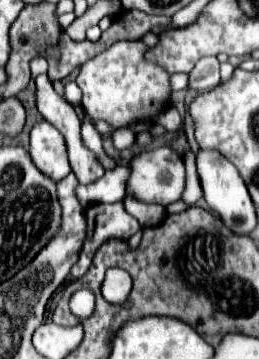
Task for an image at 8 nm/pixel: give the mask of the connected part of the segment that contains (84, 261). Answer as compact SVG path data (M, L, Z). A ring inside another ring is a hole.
M123 202L93 204L85 210L85 218L87 218L87 240L83 244L79 260L71 268L73 278L81 278L87 272L97 248L105 244L109 238L129 240L135 232L141 230L141 224L131 214L127 214Z

